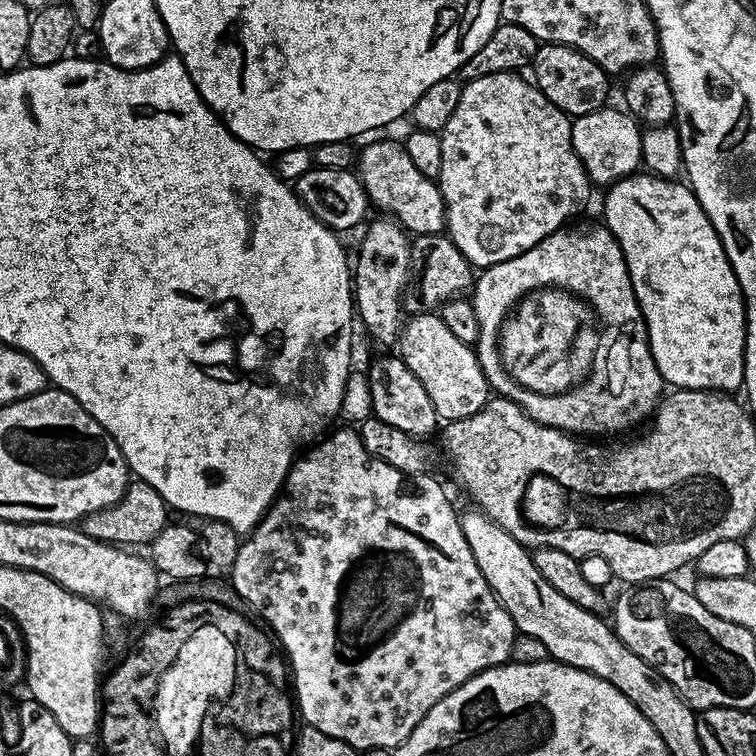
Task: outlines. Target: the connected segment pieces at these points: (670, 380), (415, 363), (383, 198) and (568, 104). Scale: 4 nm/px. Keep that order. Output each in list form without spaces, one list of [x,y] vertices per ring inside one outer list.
[[[633,174],[621,178],[607,189],[604,196],[603,223],[612,232],[612,237],[618,242],[618,246],[624,255],[624,261],[630,274],[632,289],[636,295],[636,301],[640,303],[640,313],[644,315],[644,325],[648,327],[648,345],[652,351],[654,362],[660,371],[665,385],[673,389],[689,388],[690,390],[702,390],[703,392],[735,393],[744,383],[744,334],[746,331],[746,313],[744,311],[744,296],[740,292],[740,283],[732,269],[732,263],[728,260],[726,250],[710,222],[710,218],[702,210],[698,198],[692,193],[687,183],[678,183],[675,179],[660,179],[651,174]]]
[[[422,312],[405,323],[398,341],[398,355],[410,366],[414,378],[422,382],[441,421],[461,420],[478,414],[490,399],[488,379],[478,362],[473,345],[458,342],[439,314]]]
[[[376,140],[373,144],[368,144],[358,152],[358,175],[360,181],[364,183],[364,189],[368,195],[373,209],[381,208],[381,213],[387,214],[397,224],[401,225],[405,232],[416,236],[435,236],[445,231],[444,222],[444,199],[440,193],[440,185],[436,180],[426,178],[414,167],[414,162],[410,162],[410,154],[406,154],[403,143],[397,140]]]
[[[541,43],[536,49],[536,57],[532,59],[530,72],[533,72],[531,75],[540,92],[546,94],[546,98],[554,102],[554,106],[562,109],[569,118],[590,114],[609,103],[609,73],[604,72],[598,62],[586,58],[586,54],[565,44]]]

